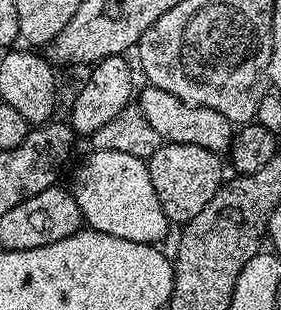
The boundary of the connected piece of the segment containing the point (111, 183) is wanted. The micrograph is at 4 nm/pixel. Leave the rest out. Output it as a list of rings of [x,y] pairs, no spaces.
[[[97,149],[81,163],[72,192],[85,224],[104,234],[133,242],[157,244],[167,235],[170,222],[152,186],[149,164],[122,151]]]

